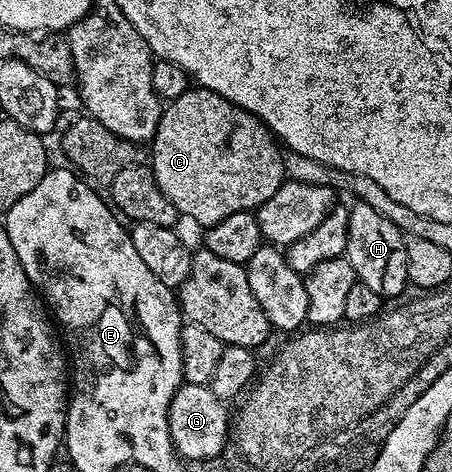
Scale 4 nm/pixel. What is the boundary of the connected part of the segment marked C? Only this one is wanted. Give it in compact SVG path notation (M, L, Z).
M198 85L192 86L181 93L181 97L170 100L164 106L163 116L157 125L154 139L150 140L150 147L149 166L161 193L173 201L184 220L192 219L200 223L203 229L225 221L225 217L233 213L255 211L265 201L269 201L269 197L273 197L285 181L285 151L279 140L272 135L271 129L230 99Z

